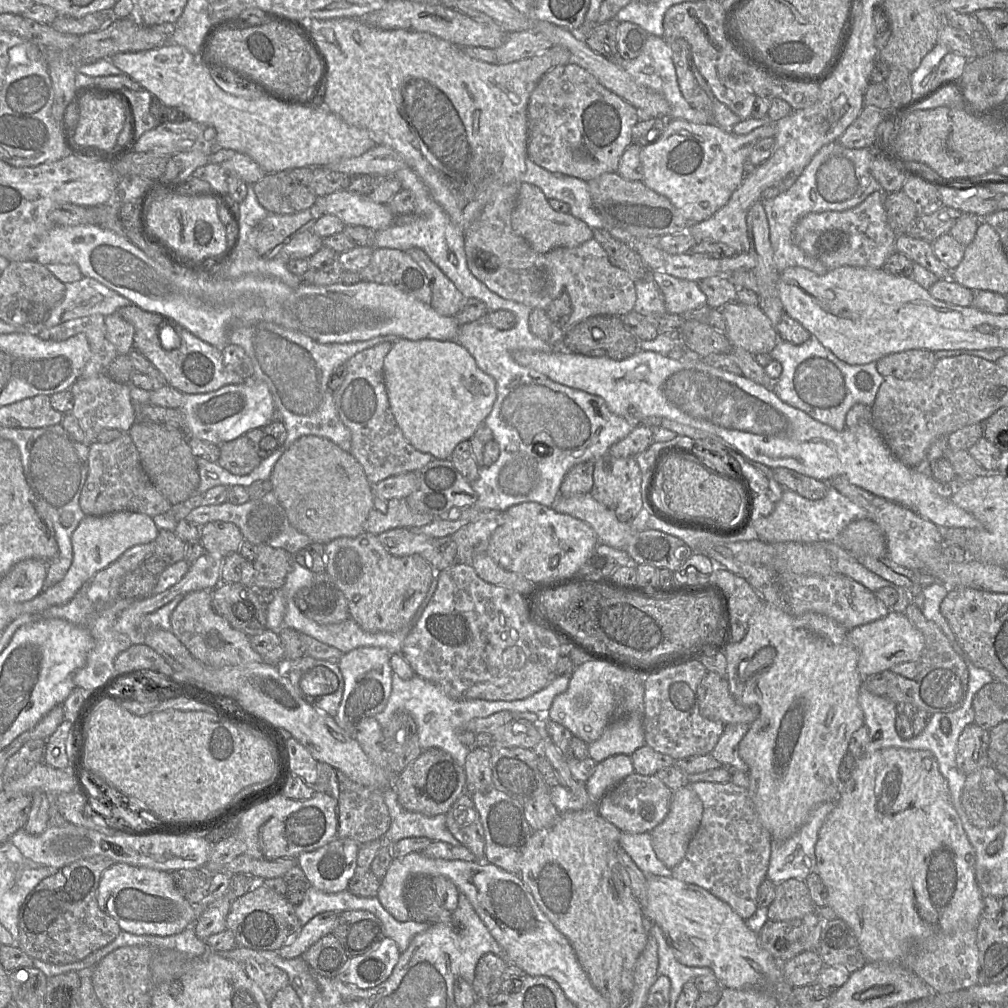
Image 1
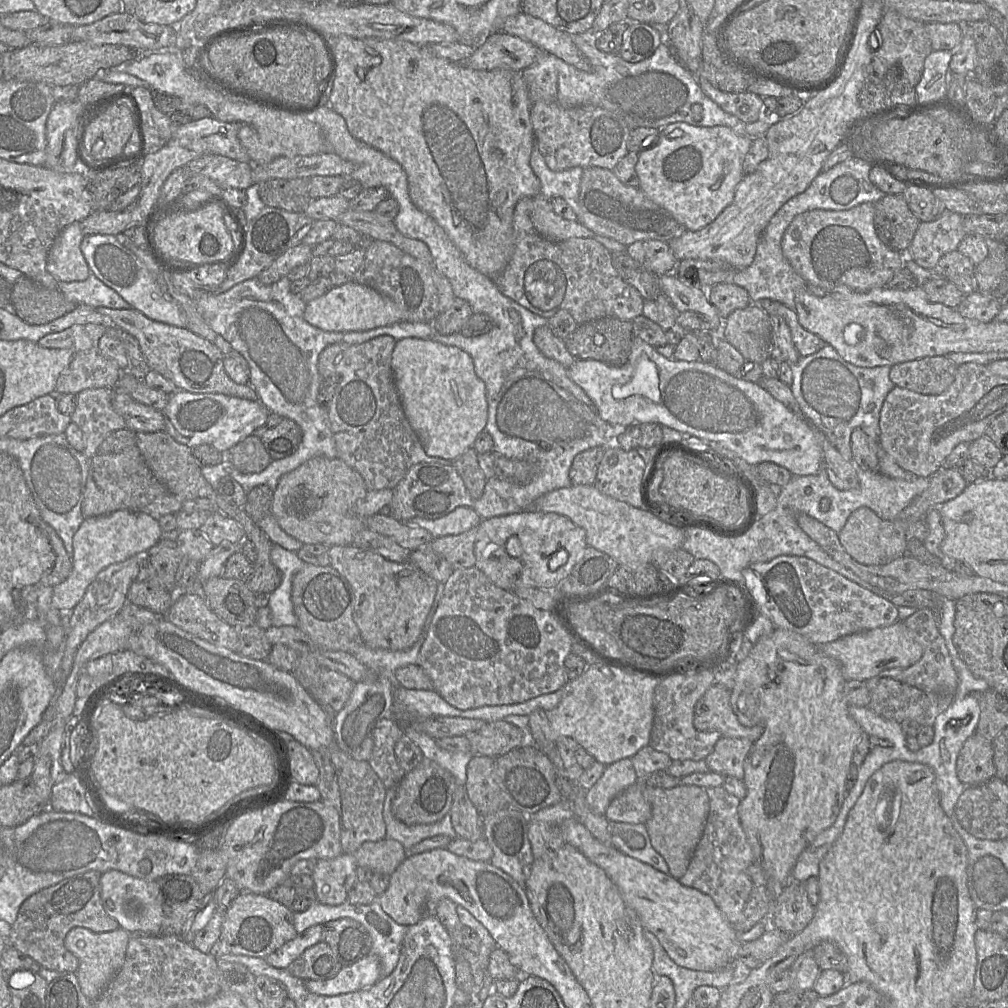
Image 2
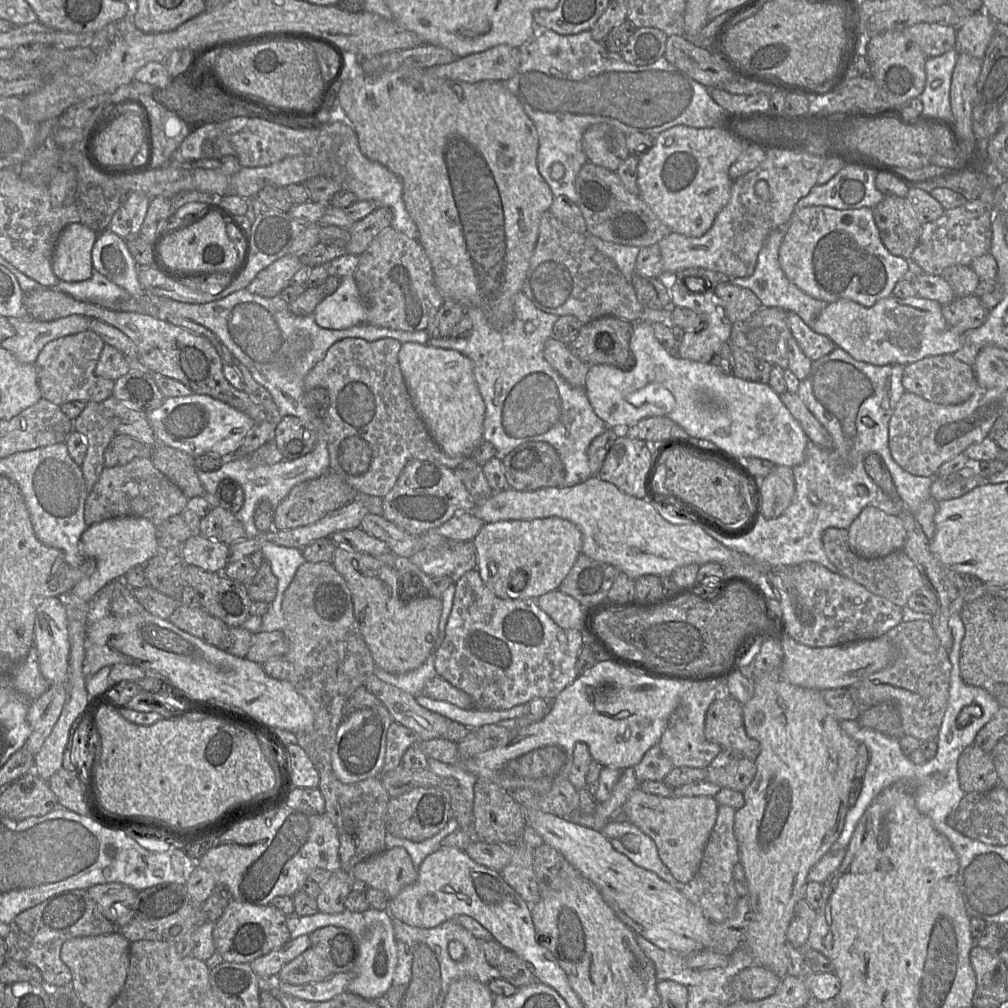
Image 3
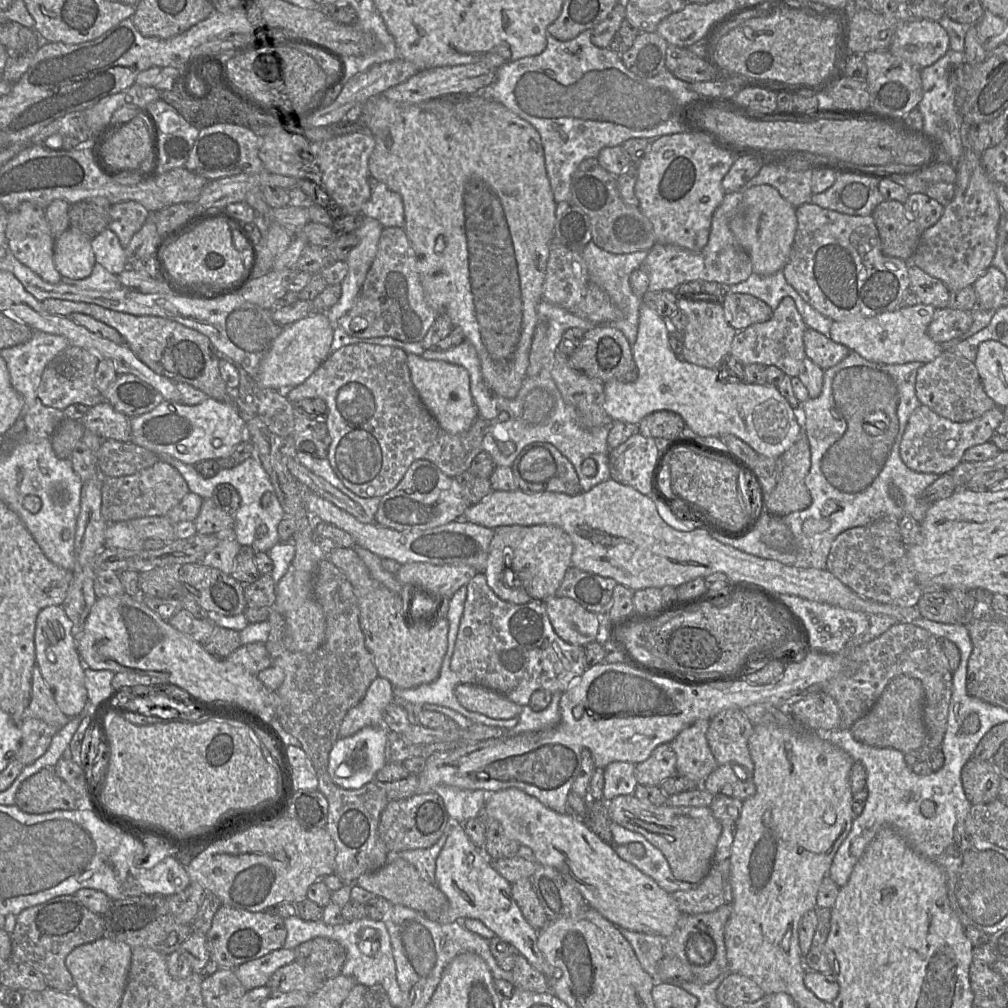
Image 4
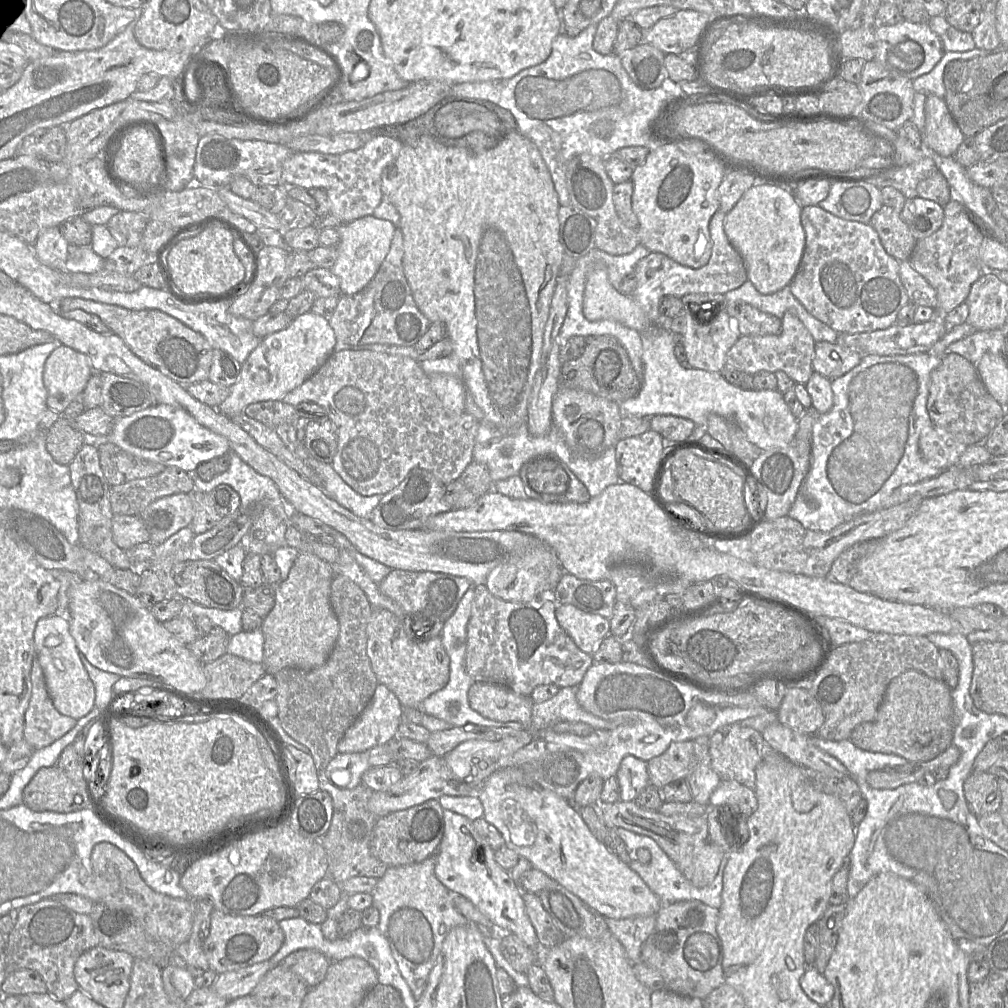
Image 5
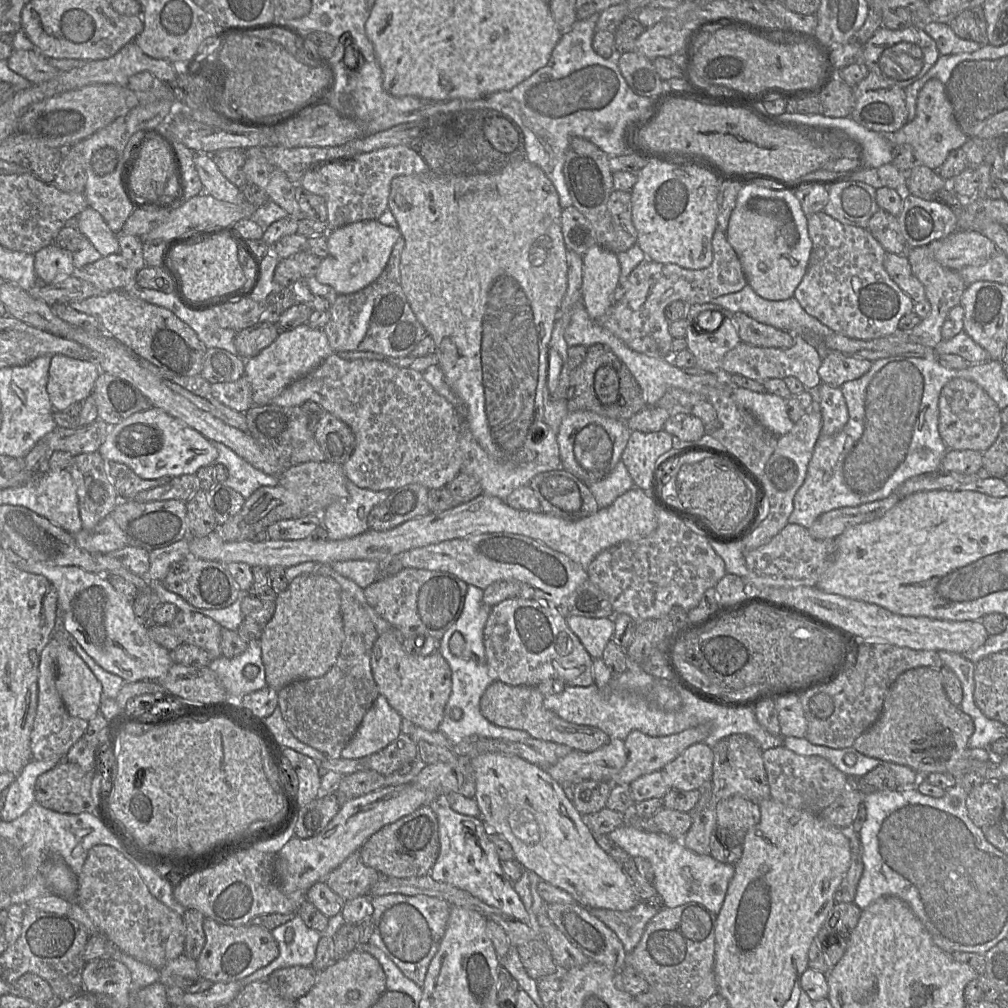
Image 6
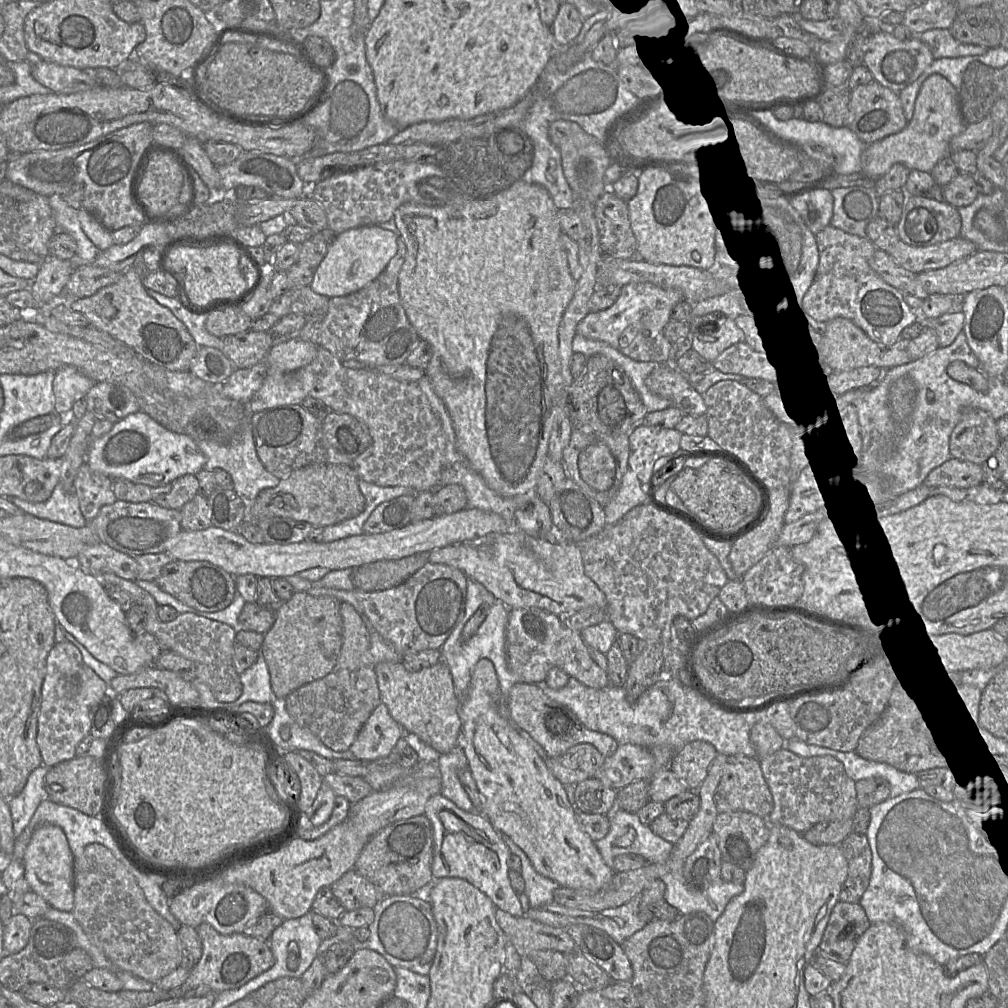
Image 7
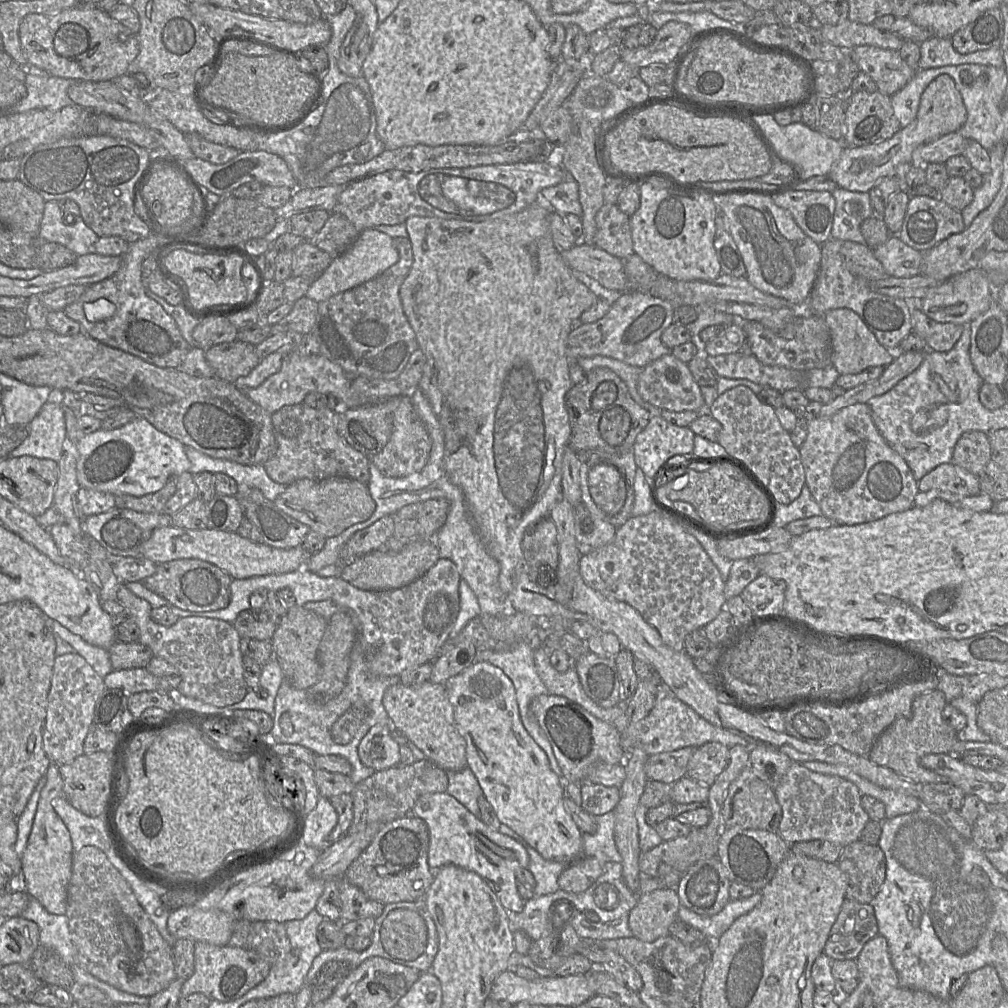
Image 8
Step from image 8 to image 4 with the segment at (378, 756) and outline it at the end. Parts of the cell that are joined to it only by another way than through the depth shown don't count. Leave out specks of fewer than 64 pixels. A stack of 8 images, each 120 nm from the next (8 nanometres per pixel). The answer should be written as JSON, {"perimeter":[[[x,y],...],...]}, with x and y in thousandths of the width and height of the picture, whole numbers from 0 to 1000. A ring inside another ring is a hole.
{"perimeter":[[[375,671],[367,679],[358,696],[349,701],[342,709],[335,731],[349,730],[364,720],[380,719],[380,705],[391,695],[390,680],[386,675]]]}

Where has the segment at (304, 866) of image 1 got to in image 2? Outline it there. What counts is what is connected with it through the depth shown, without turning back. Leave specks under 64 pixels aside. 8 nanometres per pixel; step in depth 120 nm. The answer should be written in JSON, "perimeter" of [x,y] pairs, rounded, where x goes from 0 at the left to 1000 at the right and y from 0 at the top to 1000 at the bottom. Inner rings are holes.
{"perimeter":[[[351,847],[314,853],[309,868],[314,894],[327,899],[344,895],[345,884],[354,874],[354,859]]]}

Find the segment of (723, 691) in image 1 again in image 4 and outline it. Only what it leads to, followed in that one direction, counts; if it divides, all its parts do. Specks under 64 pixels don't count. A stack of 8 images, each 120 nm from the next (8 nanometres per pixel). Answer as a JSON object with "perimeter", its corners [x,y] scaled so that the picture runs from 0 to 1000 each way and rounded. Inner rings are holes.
{"perimeter":[[[720,703],[704,714],[701,726],[702,740],[712,759],[733,758],[740,764],[741,772],[748,768],[748,757],[743,743],[743,733],[748,720],[736,703]]]}

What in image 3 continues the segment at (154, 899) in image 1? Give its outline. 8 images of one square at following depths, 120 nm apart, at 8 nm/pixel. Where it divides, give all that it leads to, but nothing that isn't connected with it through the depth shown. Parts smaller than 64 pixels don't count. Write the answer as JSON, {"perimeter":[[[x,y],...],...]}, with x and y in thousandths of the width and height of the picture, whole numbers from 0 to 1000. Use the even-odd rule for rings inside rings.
{"perimeter":[[[97,877],[89,880],[87,885],[100,906],[115,919],[126,917],[134,907],[137,884],[124,877]]]}

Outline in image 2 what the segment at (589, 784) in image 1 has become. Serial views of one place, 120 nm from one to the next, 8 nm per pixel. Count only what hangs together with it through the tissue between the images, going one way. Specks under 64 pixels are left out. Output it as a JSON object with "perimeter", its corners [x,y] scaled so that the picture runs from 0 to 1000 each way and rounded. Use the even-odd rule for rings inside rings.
{"perimeter":[[[619,752],[601,760],[597,771],[581,785],[584,802],[590,808],[600,809],[606,795],[632,775],[626,752]]]}

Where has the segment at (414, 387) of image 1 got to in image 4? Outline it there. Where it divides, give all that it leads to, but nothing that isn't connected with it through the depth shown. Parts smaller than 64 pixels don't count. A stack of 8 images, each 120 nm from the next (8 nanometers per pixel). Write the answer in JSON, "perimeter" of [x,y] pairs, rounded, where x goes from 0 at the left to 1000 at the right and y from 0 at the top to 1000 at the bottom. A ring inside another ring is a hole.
{"perimeter":[[[404,351],[408,378],[422,404],[438,426],[447,431],[464,427],[474,414],[474,407],[466,390],[466,373],[458,363],[437,357],[423,357]]]}

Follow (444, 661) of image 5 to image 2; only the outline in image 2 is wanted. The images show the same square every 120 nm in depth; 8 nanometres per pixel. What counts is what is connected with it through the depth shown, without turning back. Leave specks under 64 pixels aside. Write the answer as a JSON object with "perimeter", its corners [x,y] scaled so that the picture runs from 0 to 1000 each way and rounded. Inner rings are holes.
{"perimeter":[[[351,541],[326,543],[327,562],[347,579],[350,615],[362,640],[371,644],[403,645],[423,628],[432,607],[428,603],[435,577],[406,557],[393,559]]]}

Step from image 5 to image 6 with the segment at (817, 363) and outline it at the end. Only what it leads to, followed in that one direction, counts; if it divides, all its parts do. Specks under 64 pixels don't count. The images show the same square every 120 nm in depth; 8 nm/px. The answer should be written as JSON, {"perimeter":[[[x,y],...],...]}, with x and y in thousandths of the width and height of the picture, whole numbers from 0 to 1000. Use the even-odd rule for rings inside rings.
{"perimeter":[[[823,348],[815,357],[812,371],[816,380],[833,385],[838,379],[855,374],[864,363],[865,359],[861,356]]]}

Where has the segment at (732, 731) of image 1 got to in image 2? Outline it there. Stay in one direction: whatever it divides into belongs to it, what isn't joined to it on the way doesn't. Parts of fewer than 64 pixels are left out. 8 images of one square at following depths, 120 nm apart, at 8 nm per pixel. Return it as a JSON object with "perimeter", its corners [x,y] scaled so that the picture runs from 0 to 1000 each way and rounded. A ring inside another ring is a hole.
{"perimeter":[[[715,730],[706,746],[699,752],[703,765],[718,771],[738,772],[738,755],[747,735]]]}

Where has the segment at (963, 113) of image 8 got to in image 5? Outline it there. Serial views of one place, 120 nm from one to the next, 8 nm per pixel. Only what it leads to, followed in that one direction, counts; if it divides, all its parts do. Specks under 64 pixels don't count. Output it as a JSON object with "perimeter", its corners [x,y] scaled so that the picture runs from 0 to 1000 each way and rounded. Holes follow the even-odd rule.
{"perimeter":[[[929,94],[919,97],[916,143],[934,155],[945,155],[957,135],[943,115],[938,99]]]}

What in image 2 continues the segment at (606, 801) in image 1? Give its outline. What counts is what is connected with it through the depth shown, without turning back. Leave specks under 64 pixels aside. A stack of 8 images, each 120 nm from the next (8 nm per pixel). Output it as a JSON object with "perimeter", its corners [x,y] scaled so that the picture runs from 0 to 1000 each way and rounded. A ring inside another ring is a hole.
{"perimeter":[[[637,774],[617,785],[604,798],[600,811],[604,814],[640,817],[646,811],[646,800],[639,790]]]}

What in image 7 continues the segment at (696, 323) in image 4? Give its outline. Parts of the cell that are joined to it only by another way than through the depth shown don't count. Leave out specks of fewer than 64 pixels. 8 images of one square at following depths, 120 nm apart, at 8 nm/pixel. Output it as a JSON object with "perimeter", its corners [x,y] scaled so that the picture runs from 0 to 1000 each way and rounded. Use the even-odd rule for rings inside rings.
{"perimeter":[[[720,315],[719,319],[708,330],[686,331],[687,346],[703,360],[707,359],[718,347],[735,339],[735,328],[729,318]]]}

